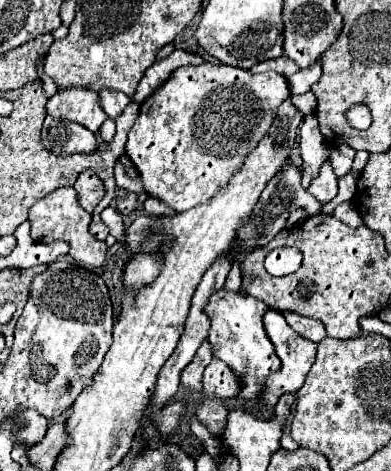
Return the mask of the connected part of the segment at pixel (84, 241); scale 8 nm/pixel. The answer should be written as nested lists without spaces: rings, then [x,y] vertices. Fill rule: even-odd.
[[[59,188],[45,196],[43,200],[35,202],[29,210],[29,220],[31,220],[31,238],[35,242],[55,242],[63,240],[71,246],[69,256],[83,268],[101,268],[107,260],[107,244],[95,240],[89,234],[89,222],[91,214],[79,206],[79,196],[75,188]]]

